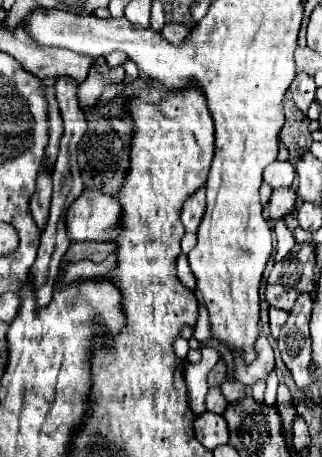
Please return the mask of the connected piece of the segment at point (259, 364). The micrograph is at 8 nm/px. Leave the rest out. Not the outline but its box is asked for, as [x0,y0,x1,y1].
[223,335,273,385]

